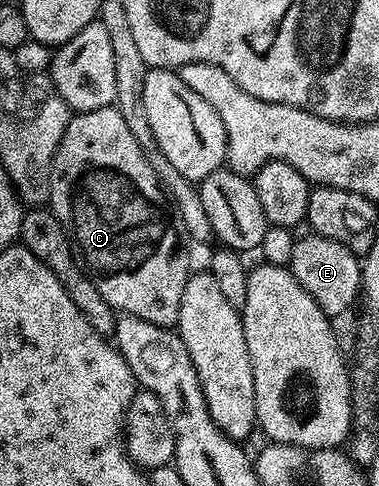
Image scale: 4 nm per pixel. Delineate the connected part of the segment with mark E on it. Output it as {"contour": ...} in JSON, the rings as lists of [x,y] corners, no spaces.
{"contour":[[[308,234],[302,238],[294,239],[293,249],[291,250],[291,262],[287,265],[290,272],[315,298],[319,310],[330,318],[338,318],[349,307],[356,305],[359,300],[361,290],[361,260],[347,246],[335,242],[331,238],[323,238],[316,234]]]}

